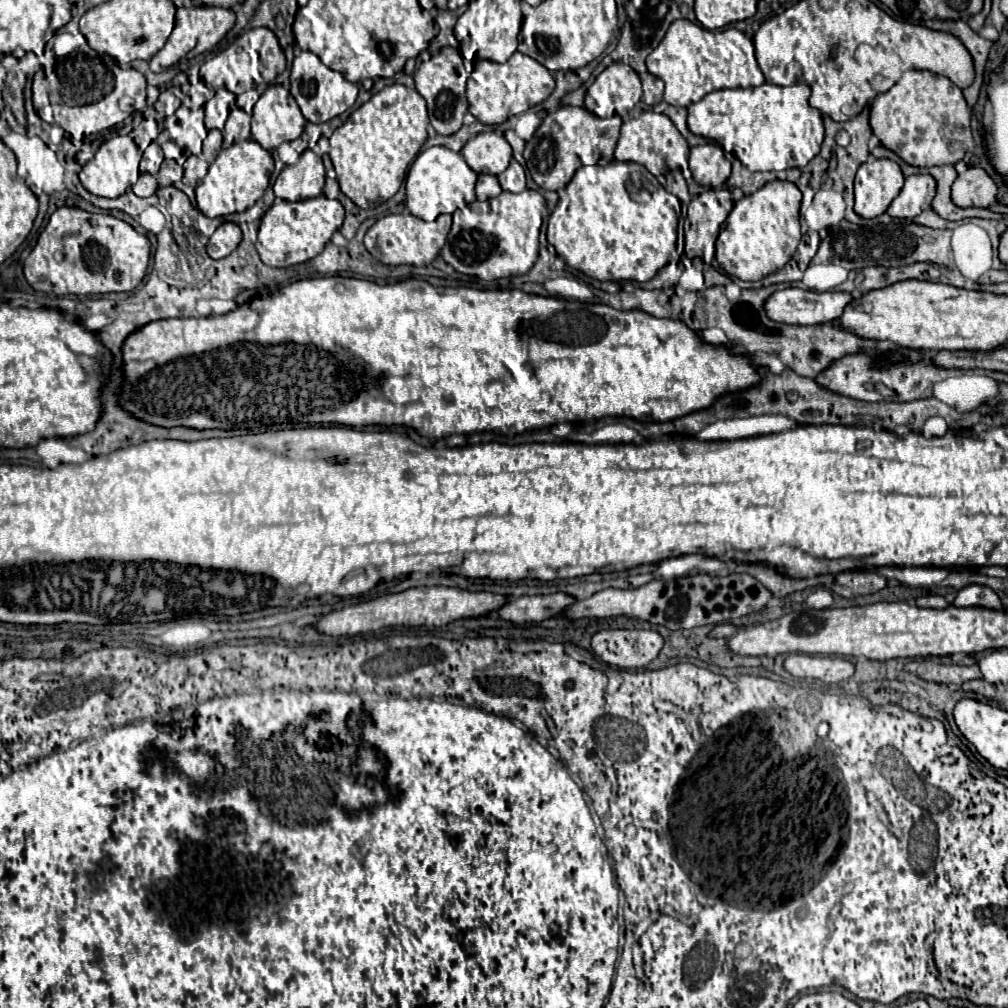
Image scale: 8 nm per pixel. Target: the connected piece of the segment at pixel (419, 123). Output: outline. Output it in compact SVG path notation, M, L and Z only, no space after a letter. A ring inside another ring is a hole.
M388 85L372 95L362 107L352 111L348 121L330 137L330 159L334 163L340 189L360 209L388 201L404 183L410 163L422 149L428 133L426 101L416 89Z

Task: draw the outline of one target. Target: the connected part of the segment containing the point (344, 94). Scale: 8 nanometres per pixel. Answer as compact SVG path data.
M302 51L294 63L290 73L290 95L296 99L302 115L310 123L324 123L336 115L342 115L350 109L358 97L358 87L342 77L342 73L328 69L314 53Z

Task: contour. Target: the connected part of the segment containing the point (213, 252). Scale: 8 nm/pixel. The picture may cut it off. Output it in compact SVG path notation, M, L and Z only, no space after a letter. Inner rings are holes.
M222 223L214 235L208 239L206 251L212 259L224 259L236 251L238 243L242 241L242 231L236 223Z

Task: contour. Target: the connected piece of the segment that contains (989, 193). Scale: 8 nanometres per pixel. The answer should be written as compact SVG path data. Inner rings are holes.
M970 167L966 173L958 175L952 185L952 201L958 207L990 207L996 201L998 187L994 179L982 167Z

